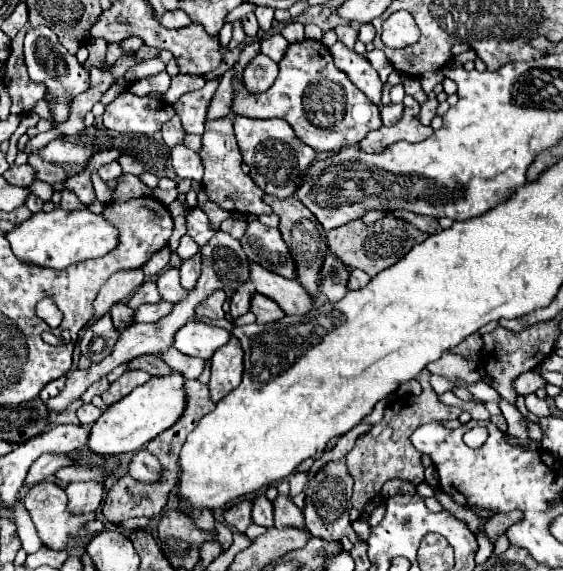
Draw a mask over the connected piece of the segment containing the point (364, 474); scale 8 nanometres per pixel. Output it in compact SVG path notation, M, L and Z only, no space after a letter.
M425 368L418 377L422 386L422 393L418 396L402 396L402 398L394 400L390 406L386 406L382 422L378 422L368 434L362 434L356 440L354 448L346 454L345 459L348 462L350 474L354 478L354 494L352 494L352 510L350 510L352 522L360 518L364 504L380 494L386 480L402 478L402 480L408 480L412 484L424 482L424 466L422 466L422 460L420 460L422 454L418 450L414 450L414 446L410 444L410 434L418 426L428 424L428 422L452 420L452 418L458 418L462 414L460 408L456 408L456 406L448 408L439 401L436 392L430 388L430 376L430 372Z

